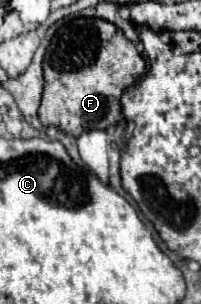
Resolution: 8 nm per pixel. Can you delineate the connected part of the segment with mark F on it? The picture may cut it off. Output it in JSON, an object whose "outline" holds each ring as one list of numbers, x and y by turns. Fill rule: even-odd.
{"outline":[[69,18,51,38,43,60,43,100,39,108,39,118,43,126,57,126,65,134,79,136,91,128,105,130,121,120,121,96,123,92,145,72,145,60,137,52,135,44,125,38,123,30,101,18]]}

